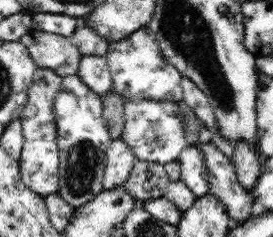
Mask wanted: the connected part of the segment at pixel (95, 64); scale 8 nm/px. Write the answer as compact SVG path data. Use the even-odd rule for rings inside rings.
M83 56L76 75L100 96L114 90L113 78L105 56Z

